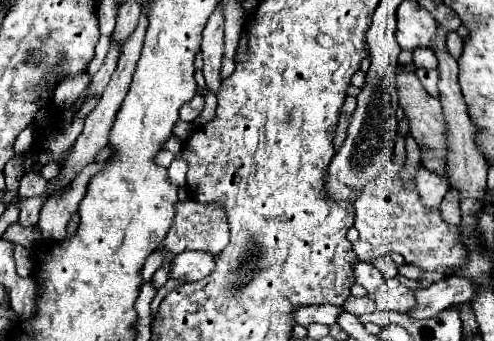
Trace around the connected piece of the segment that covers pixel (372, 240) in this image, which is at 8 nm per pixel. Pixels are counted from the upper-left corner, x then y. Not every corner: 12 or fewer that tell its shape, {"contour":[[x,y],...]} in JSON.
{"contour":[[394,160],[354,202],[370,262],[400,252],[424,270],[446,278],[466,260],[458,226],[404,190]]}

